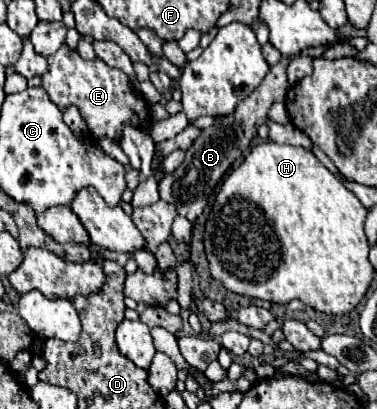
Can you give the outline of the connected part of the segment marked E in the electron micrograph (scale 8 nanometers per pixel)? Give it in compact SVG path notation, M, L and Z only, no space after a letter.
M62 44L58 52L46 58L48 70L40 76L40 86L46 90L50 100L60 108L60 112L66 112L70 106L76 106L80 110L80 116L88 124L88 130L94 136L110 136L116 144L122 140L122 130L126 124L136 128L146 128L152 120L152 112L144 96L132 86L130 78L116 68L110 68L106 62L100 62L100 58L84 60L76 50L72 50L68 44Z

